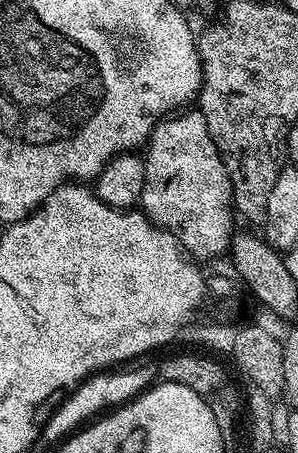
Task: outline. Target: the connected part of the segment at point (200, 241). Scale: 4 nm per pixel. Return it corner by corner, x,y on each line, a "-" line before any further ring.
186,109
159,119
144,158
146,176
140,207
145,215
165,231
174,232
179,245
195,260
225,256
235,230
234,190
201,110

